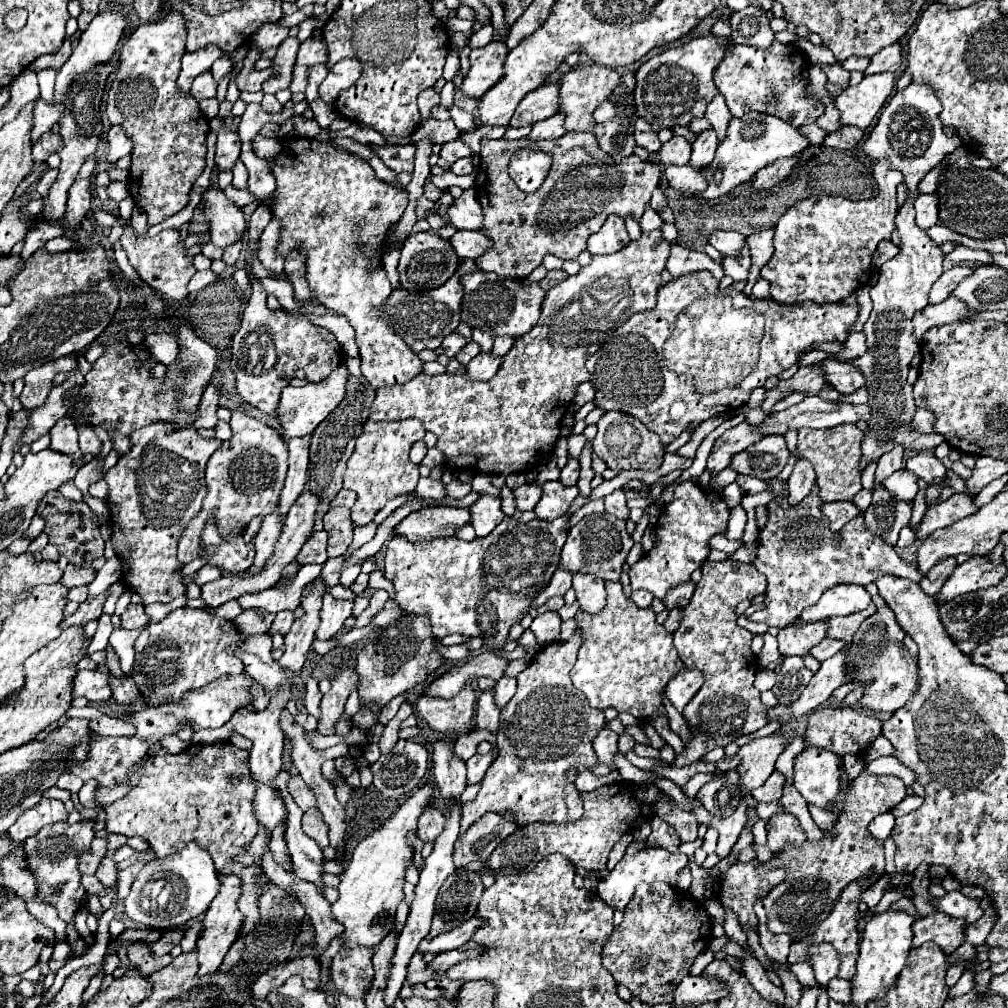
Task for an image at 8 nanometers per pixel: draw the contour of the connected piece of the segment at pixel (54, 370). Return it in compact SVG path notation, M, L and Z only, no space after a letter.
M61 356L59 360L51 360L47 364L41 364L39 368L33 368L27 376L25 376L25 388L21 398L23 408L35 408L39 404L43 404L43 400L47 400L51 388L53 388L53 378L59 372L69 372L77 366L77 358L75 356Z

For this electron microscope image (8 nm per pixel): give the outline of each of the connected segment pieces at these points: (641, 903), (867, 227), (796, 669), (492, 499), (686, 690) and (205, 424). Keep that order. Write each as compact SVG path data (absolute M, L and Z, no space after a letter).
M663 882L639 884L623 910L623 922L615 926L615 930L611 932L611 940L607 940L607 944L603 946L603 966L613 974L617 984L627 986L641 1004L655 1006L671 1002L671 992L675 992L675 984L679 984L683 976L689 976L695 958L703 950L707 950L711 938L711 920L703 904L699 904L687 890L677 890Z
M889 160L875 162L879 196L853 202L841 196L813 196L789 208L775 228L775 252L761 276L771 284L773 300L795 304L813 300L815 304L841 302L853 290L865 286L871 276L871 258L879 242L889 240L895 230L895 188L903 174L891 170Z
M785 658L781 670L777 672L777 684L773 686L775 696L781 704L789 704L791 700L799 698L803 688L809 684L813 672L805 668L803 658Z
M481 496L473 506L471 506L471 524L477 532L477 536L487 536L495 526L503 520L501 512L501 498L499 496Z
M683 668L669 680L669 684L665 686L665 694L671 700L671 704L679 712L683 712L685 704L697 694L701 684L703 676L697 672L697 668Z
M209 384L199 404L199 418L193 426L195 428L213 428L217 424L217 408L219 408L219 388Z

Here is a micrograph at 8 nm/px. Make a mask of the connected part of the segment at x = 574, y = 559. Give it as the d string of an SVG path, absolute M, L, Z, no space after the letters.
M603 512L603 514L589 514L585 516L577 526L569 530L567 542L561 552L561 564L569 572L583 572L583 574L595 574L603 580L619 580L621 566L625 564L625 558L629 550L633 548L633 538L627 534L623 520L617 520L615 516Z

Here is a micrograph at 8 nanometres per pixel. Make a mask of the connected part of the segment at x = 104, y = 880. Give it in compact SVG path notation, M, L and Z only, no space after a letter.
M105 856L105 858L101 860L95 876L97 876L97 880L99 880L105 888L111 888L111 886L115 884L115 878L117 878L117 866L115 866L115 862L113 862L109 856Z

